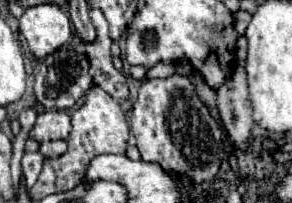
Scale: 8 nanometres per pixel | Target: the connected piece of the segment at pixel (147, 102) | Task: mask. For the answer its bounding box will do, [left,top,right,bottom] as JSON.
[130,74,226,186]

